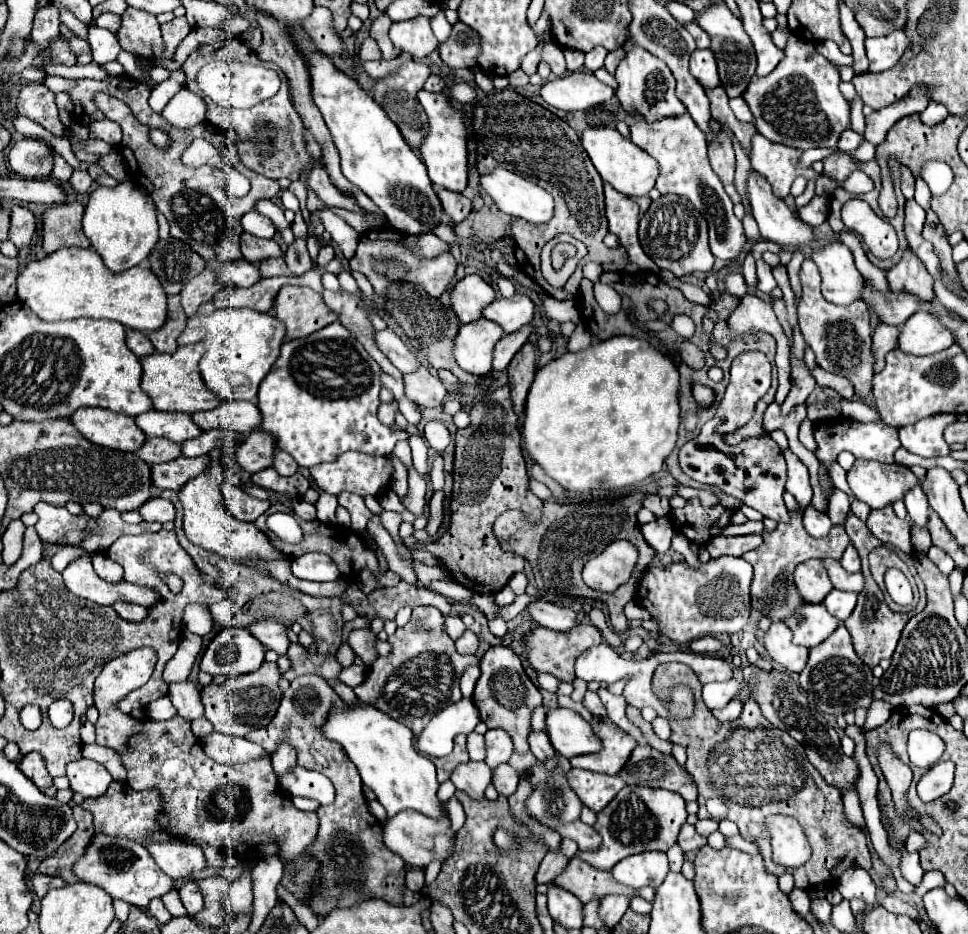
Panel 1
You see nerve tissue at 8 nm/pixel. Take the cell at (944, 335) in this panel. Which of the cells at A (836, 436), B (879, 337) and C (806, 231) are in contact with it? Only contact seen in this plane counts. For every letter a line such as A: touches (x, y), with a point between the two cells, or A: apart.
A: apart
B: touches (897, 336)
C: apart

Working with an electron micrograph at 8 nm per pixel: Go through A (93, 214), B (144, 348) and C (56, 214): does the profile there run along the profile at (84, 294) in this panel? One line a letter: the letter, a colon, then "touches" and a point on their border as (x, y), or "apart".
A: touches (107, 266)
B: touches (137, 330)
C: touches (69, 246)

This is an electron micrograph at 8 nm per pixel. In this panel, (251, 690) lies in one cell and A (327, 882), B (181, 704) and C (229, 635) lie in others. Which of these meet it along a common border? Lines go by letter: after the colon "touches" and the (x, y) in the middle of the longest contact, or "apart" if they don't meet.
A: touches (270, 720)
B: touches (202, 703)
C: touches (246, 672)

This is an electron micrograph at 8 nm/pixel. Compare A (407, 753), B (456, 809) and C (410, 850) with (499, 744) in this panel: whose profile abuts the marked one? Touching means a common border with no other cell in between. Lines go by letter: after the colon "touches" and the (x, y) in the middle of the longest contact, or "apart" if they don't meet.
A: apart
B: apart
C: apart

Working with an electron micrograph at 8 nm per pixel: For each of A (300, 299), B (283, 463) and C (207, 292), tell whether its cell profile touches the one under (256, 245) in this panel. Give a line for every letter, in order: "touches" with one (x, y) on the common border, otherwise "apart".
A: apart
B: apart
C: apart

